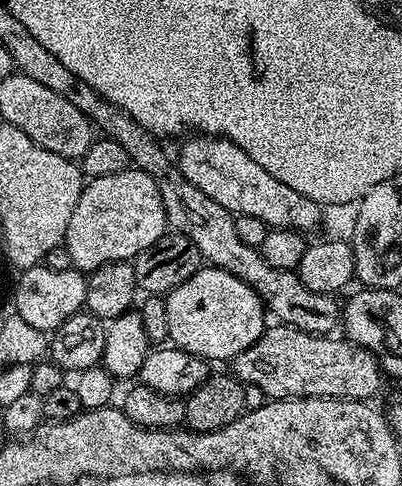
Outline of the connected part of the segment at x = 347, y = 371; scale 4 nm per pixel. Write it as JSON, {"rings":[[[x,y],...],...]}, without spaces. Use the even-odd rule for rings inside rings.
{"rings":[[[275,323],[248,350],[234,357],[232,375],[244,385],[260,386],[264,396],[272,400],[331,396],[337,400],[373,401],[384,381],[378,359],[358,344],[334,338],[330,334],[314,336],[289,324]]]}

